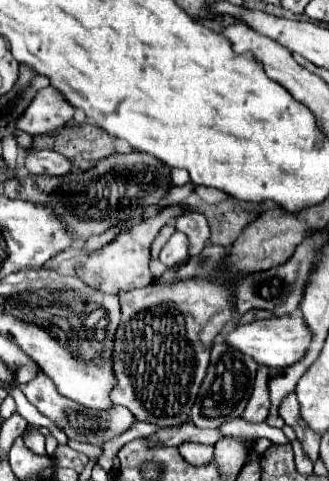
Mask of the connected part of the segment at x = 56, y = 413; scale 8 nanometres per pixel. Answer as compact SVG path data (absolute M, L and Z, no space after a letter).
M38 370L38 374L36 374L34 380L26 382L26 384L18 384L16 388L20 388L24 392L24 396L28 398L28 402L34 404L46 418L50 418L52 422L56 422L56 426L60 430L64 430L70 436L74 434L76 440L90 442L94 446L102 446L106 440L122 434L124 430L128 430L136 422L136 418L126 408L122 408L122 406L114 406L114 410L110 410L110 414L102 414L100 410L84 408L82 404L76 404L76 402L60 396L58 390L56 390L56 386L54 386L54 382L42 370Z

